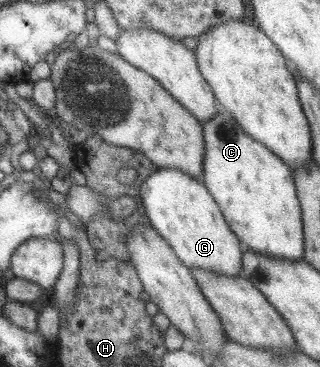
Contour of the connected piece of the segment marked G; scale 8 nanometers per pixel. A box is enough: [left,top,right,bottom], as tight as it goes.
[138,167,240,276]

